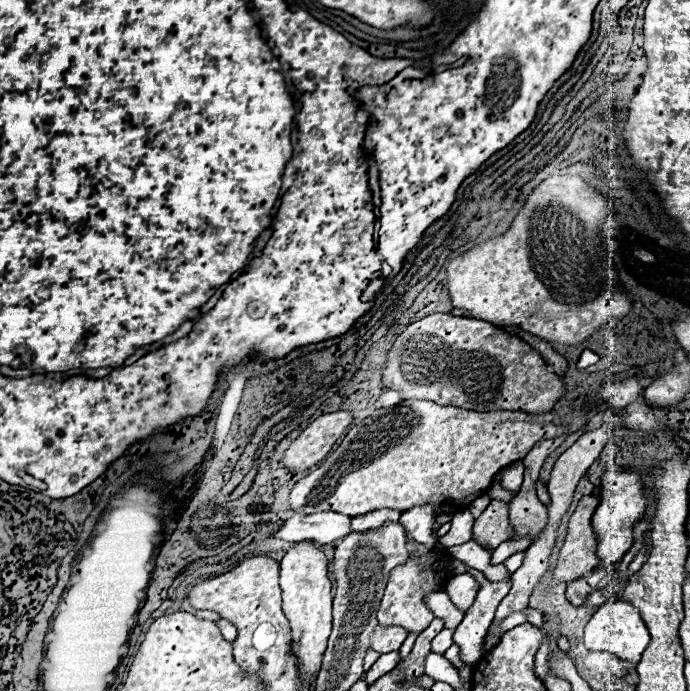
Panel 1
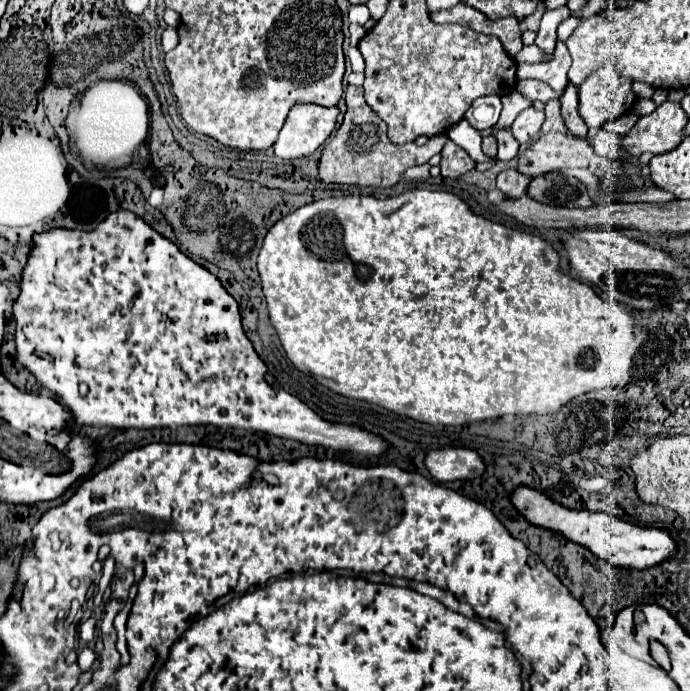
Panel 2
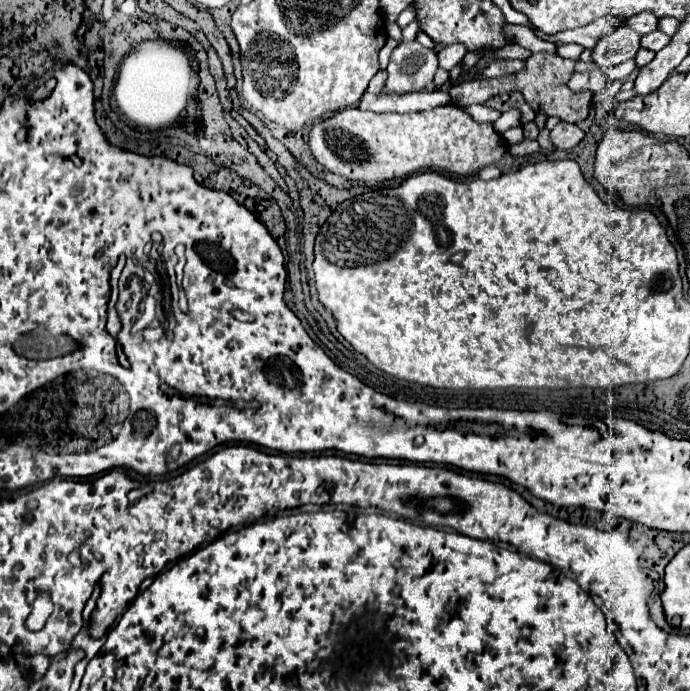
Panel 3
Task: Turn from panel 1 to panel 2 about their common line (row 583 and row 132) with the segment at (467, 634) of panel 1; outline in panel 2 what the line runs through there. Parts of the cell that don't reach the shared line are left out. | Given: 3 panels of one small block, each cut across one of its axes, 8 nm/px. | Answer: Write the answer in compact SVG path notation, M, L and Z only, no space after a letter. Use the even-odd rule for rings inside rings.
M481 130L479 131L481 136L488 136L488 134L494 134L496 140L498 140L498 160L512 160L516 154L518 154L518 140L512 136L512 132L496 132L496 130Z

